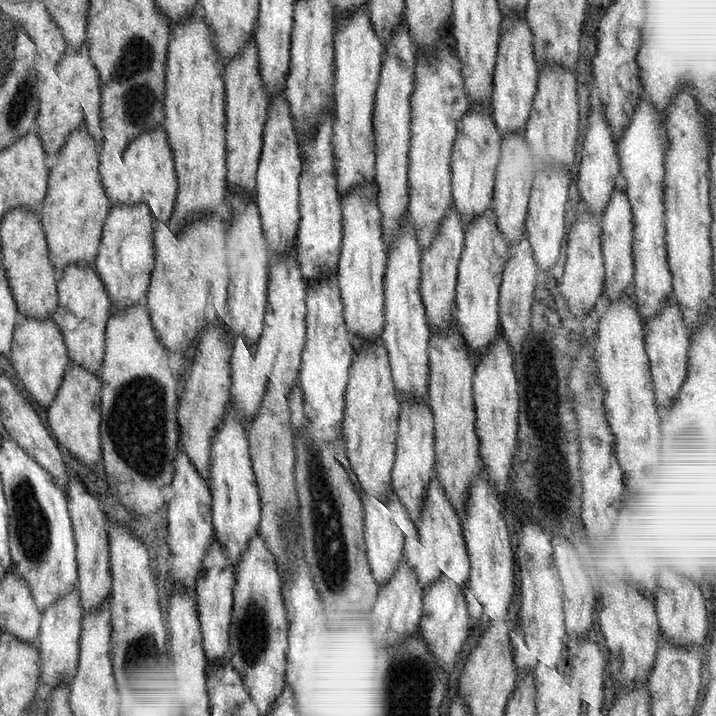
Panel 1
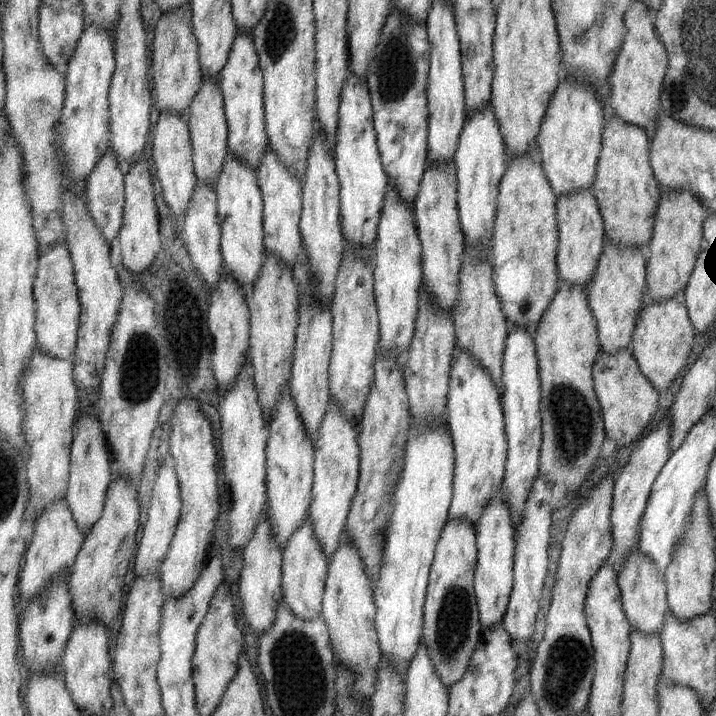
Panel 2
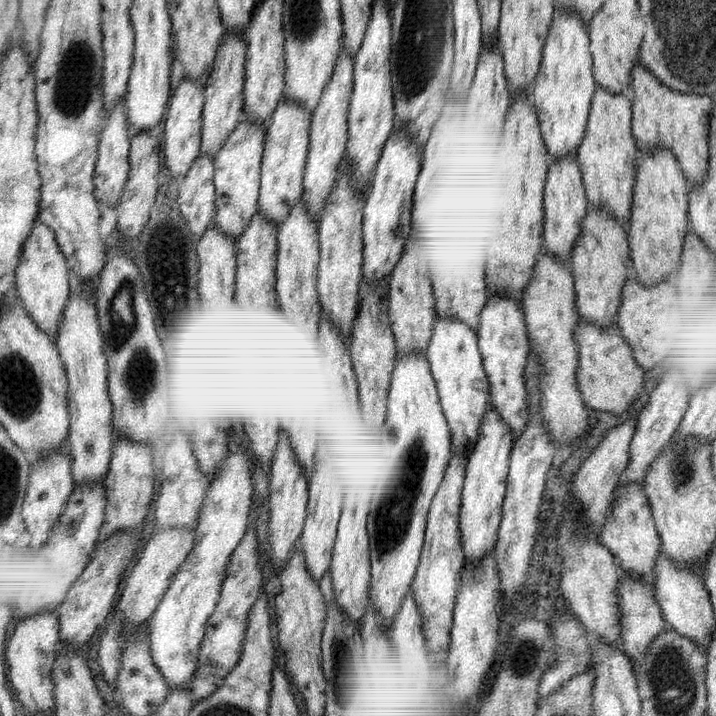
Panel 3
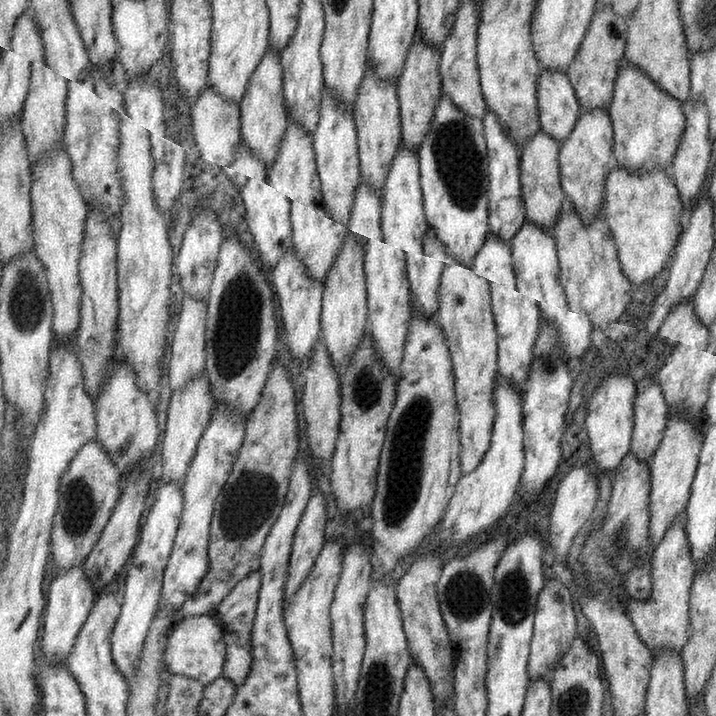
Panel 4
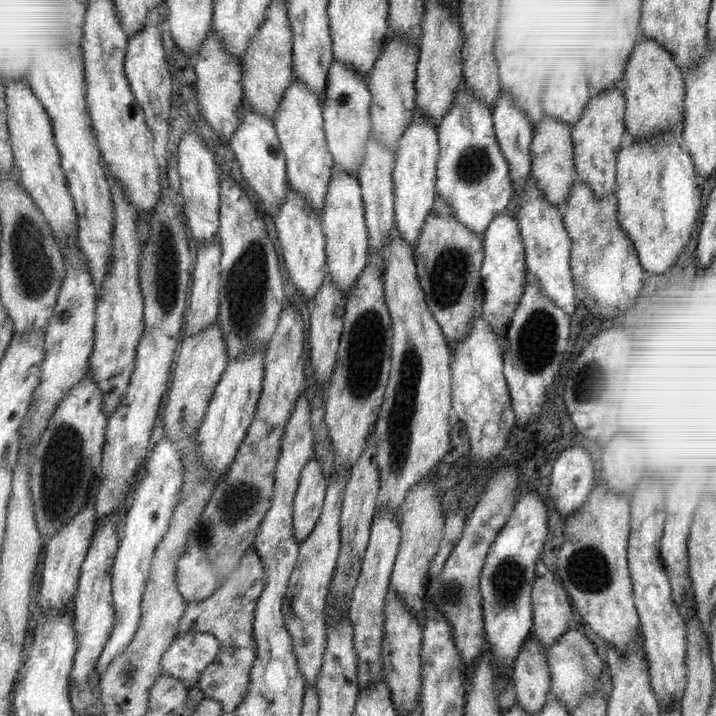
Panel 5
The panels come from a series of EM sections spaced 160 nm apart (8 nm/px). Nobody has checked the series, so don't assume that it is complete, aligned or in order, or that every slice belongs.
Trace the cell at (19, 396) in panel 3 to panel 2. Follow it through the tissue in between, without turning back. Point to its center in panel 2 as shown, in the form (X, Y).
(51, 385)

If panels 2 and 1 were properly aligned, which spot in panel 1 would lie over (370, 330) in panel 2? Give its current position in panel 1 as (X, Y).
(354, 340)

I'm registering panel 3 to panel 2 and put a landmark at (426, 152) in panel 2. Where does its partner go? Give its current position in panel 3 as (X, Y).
(433, 149)

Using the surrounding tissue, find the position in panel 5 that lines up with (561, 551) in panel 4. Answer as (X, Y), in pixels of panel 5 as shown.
(551, 553)

